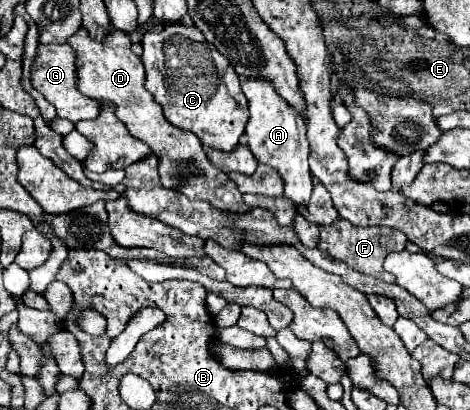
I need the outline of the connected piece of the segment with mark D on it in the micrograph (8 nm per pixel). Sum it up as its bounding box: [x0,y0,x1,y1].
[67,29,251,213]

